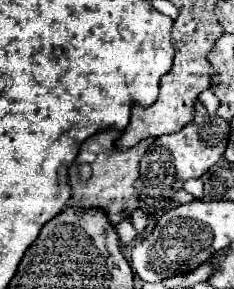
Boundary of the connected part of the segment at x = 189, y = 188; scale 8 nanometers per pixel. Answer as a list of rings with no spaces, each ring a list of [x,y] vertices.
[[[206,174],[198,178],[198,180],[188,180],[188,182],[184,184],[184,190],[186,190],[186,192],[190,192],[192,196],[200,198],[200,196],[202,196],[202,186],[204,186],[206,180],[207,180]]]

